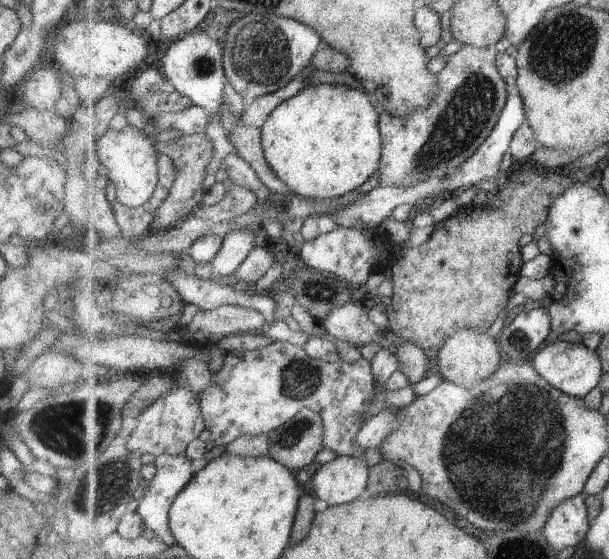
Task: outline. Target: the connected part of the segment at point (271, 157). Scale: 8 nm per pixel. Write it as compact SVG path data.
M341 83L307 86L267 119L262 146L269 165L295 195L334 200L357 190L380 168L380 114L365 89Z

